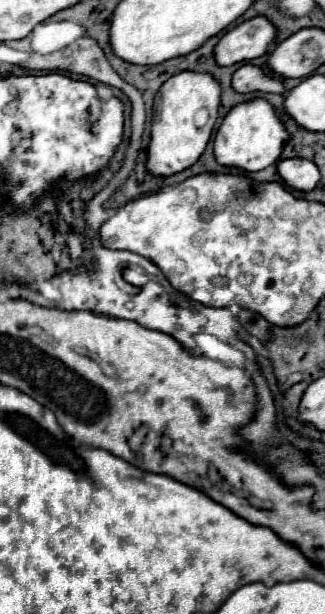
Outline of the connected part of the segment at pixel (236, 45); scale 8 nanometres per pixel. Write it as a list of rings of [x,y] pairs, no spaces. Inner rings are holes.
[[[262,16],[246,20],[228,30],[214,48],[214,60],[218,66],[232,66],[264,56],[272,46],[276,28]]]

